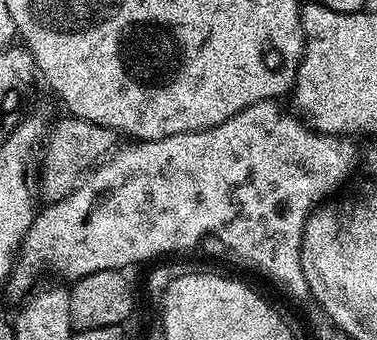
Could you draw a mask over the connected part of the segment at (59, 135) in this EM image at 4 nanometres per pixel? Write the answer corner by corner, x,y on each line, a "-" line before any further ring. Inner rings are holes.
65,116
58,123
49,127
44,138
44,151
46,155
42,158
42,167
36,170
36,190
43,203
49,204
64,200
74,191
76,183
83,176
90,173
99,162
110,157
112,151
119,145
120,135
116,130
109,130
100,124
92,124
92,120
80,120
73,116

